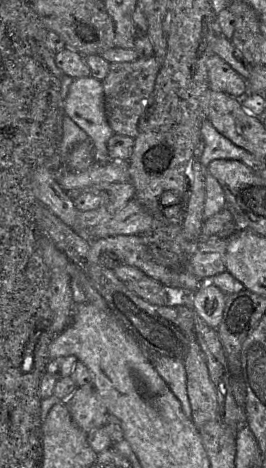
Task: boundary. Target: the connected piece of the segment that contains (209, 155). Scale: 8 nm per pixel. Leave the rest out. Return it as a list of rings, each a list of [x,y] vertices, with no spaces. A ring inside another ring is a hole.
[[[208,120],[202,124],[201,135],[203,150],[198,160],[205,167],[216,159],[241,161],[245,155],[250,154],[221,135]]]

